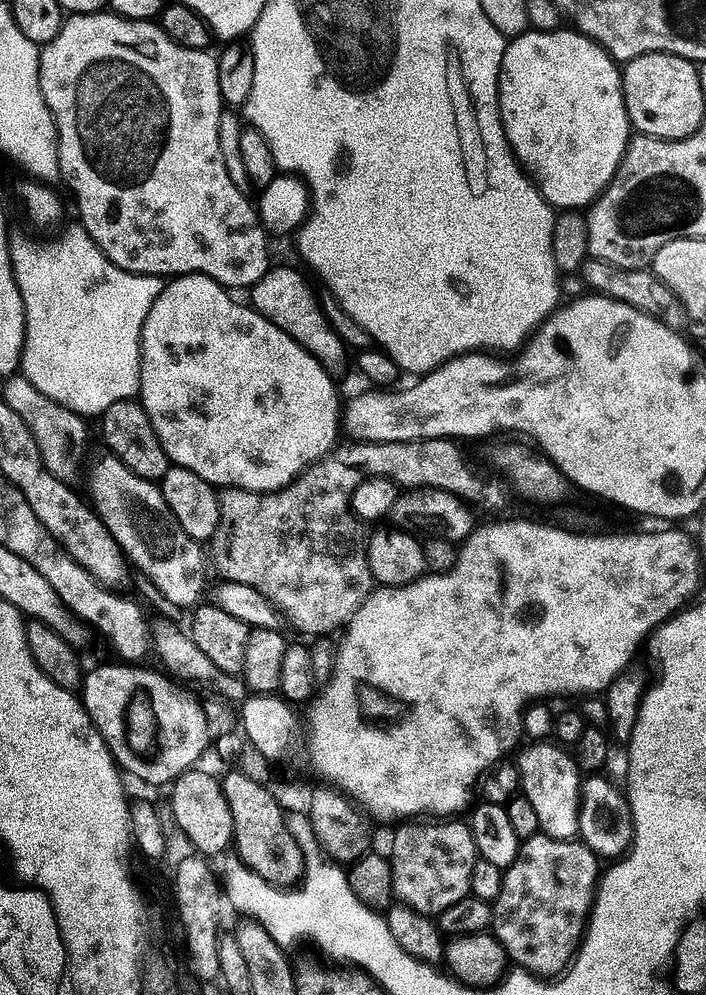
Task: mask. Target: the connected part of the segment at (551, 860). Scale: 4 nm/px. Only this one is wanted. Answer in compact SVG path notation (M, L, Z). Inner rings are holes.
M543 834L530 837L520 845L520 853L504 873L502 892L492 905L491 931L508 951L511 963L542 978L556 978L569 967L586 931L596 889L602 875L602 861L579 839L566 840Z

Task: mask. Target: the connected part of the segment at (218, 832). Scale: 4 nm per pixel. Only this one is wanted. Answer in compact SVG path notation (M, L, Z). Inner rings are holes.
M200 771L183 772L171 785L172 816L181 834L197 848L195 851L201 857L213 858L233 847L234 814L230 814L230 802L226 802L223 783L215 780L210 773Z

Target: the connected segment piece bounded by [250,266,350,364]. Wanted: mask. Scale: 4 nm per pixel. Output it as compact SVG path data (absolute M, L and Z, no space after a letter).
M279 266L269 268L265 276L250 289L250 296L251 307L258 314L262 314L262 318L274 322L274 326L290 334L290 338L297 340L321 364L336 364L336 356L349 359L350 352L347 347L340 352L346 345L331 328L331 322L321 308L321 297L308 285L307 278L298 269Z

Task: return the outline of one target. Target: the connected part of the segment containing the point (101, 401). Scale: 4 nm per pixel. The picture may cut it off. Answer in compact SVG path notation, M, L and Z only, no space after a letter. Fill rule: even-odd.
M82 226L68 228L61 236L53 240L12 240L12 269L18 282L18 290L22 294L24 313L26 314L26 326L24 327L24 354L22 357L22 375L30 383L41 391L46 398L76 412L83 418L103 417L114 402L133 399L140 391L140 343L142 342L142 330L146 326L146 318L150 318L150 310L162 291L162 280L159 276L139 276L133 272L122 270L106 258L106 254L90 238L90 234Z

